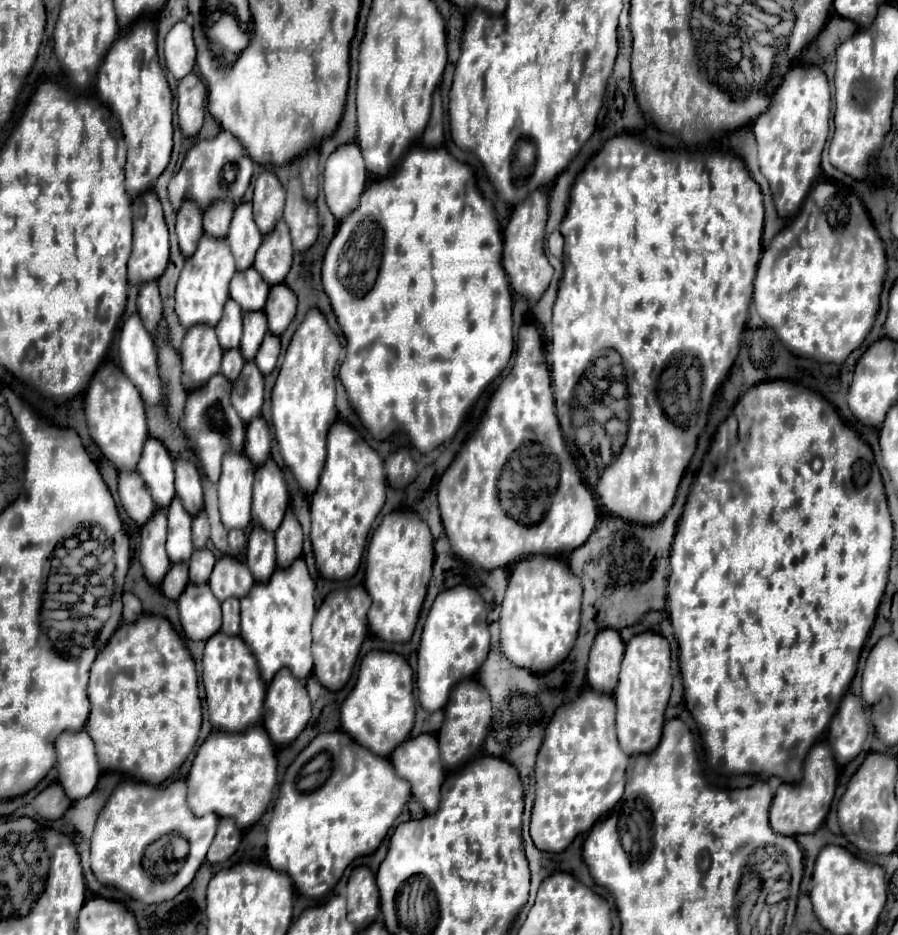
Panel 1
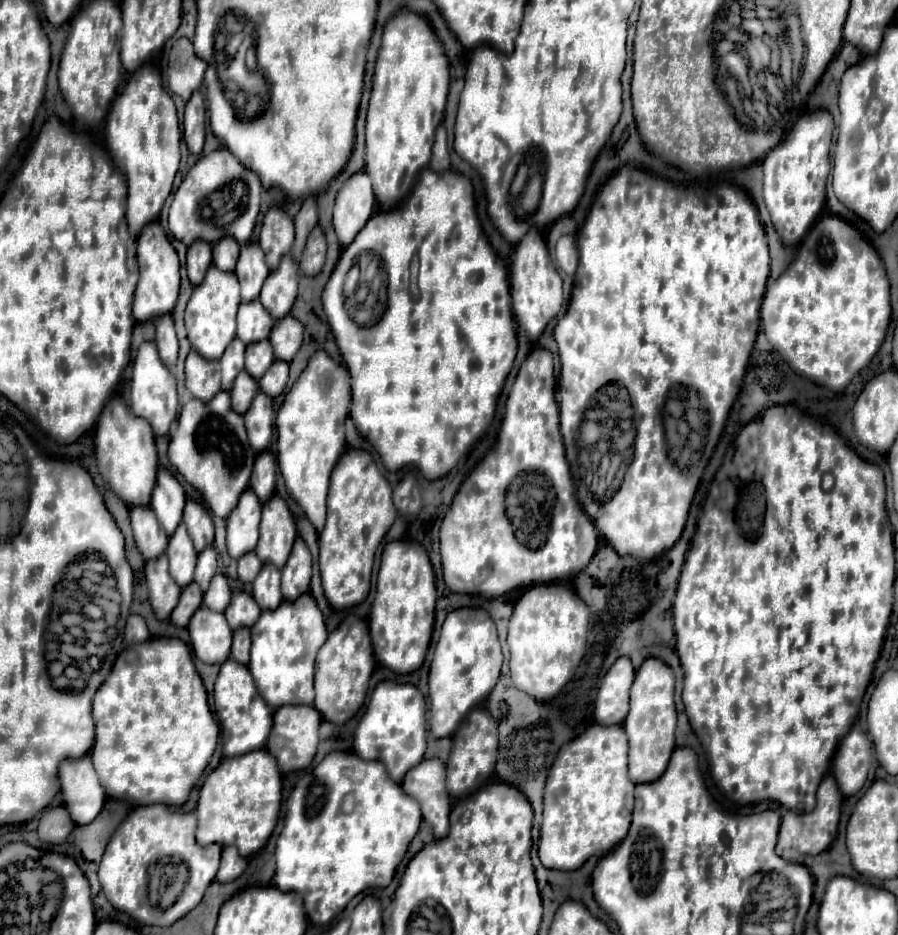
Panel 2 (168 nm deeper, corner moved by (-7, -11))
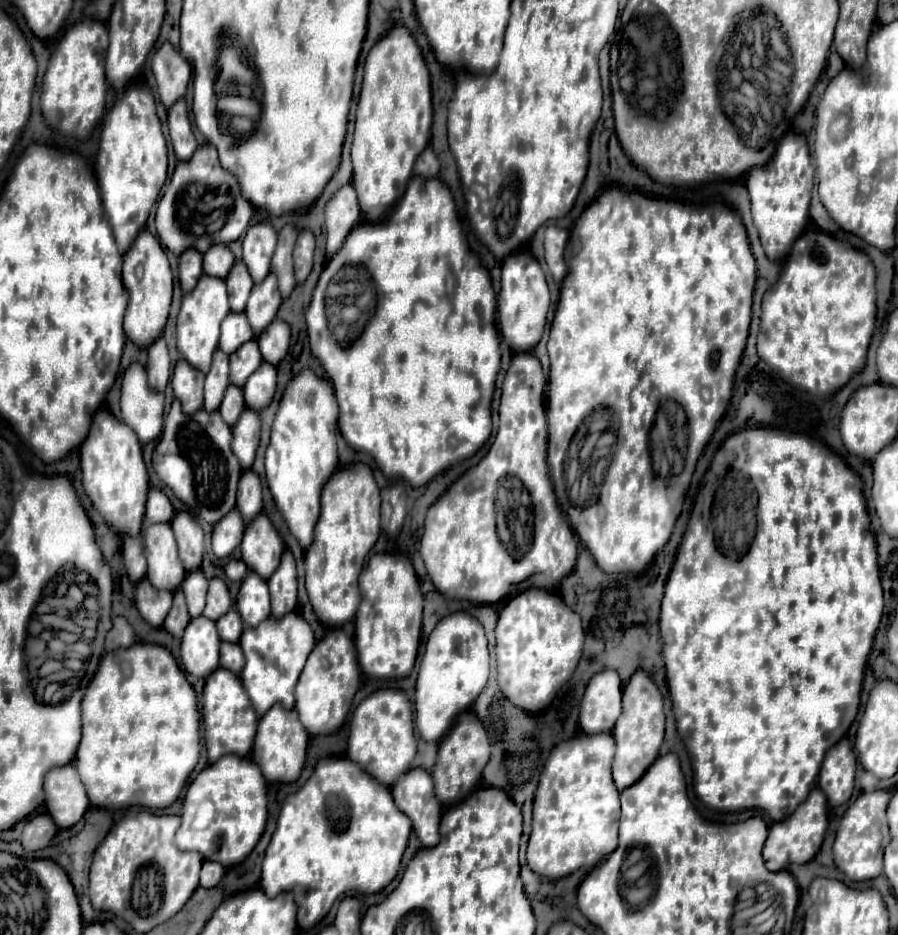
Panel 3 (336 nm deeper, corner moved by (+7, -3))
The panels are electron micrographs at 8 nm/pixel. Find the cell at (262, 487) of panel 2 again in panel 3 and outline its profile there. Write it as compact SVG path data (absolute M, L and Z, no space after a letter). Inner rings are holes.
M243 472L243 476L241 476L241 484L237 490L237 510L239 510L245 526L251 524L263 512L261 480L255 472Z

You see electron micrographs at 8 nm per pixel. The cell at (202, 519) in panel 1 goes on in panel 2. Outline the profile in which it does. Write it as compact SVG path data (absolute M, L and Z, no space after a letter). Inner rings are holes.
M207 546L205 550L199 552L195 568L195 582L203 588L203 592L207 590L207 584L211 576L215 576L215 572L217 572L217 552L213 546Z

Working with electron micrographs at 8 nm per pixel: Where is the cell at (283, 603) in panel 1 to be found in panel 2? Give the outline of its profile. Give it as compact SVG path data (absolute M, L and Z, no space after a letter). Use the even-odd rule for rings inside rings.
M305 592L297 600L283 600L279 608L261 612L259 620L251 626L251 660L249 668L259 688L259 694L271 708L279 708L283 704L313 704L315 690L313 690L313 664L317 650L327 640L327 628L323 622L323 614L313 598L311 592Z

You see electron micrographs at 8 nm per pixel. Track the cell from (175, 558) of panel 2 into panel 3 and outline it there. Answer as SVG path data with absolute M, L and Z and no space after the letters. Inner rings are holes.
M151 524L143 536L147 556L147 580L155 590L177 590L185 580L185 570L177 554L171 524Z

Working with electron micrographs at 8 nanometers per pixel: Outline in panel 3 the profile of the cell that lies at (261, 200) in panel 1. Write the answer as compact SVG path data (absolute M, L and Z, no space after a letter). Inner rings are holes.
M269 222L255 224L243 238L243 262L255 284L261 284L271 272L271 256L277 246L277 232Z

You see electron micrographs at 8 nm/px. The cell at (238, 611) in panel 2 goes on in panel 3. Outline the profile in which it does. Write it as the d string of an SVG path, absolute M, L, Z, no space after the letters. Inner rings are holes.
M231 610L225 616L221 616L221 620L217 620L217 630L219 630L219 638L223 642L239 642L241 632L243 632L243 624L241 624L241 616Z

